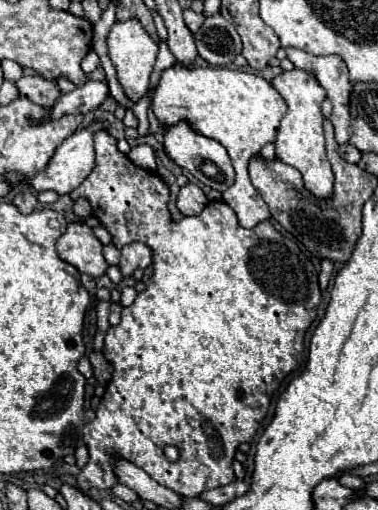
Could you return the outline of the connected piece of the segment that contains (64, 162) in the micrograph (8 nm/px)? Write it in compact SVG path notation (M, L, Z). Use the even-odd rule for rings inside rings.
M94 123L82 131L70 135L52 155L50 163L44 171L36 173L34 177L26 179L32 189L36 191L56 191L58 195L66 195L76 189L86 175L94 169L94 143L92 133L98 129L106 129L106 125Z

